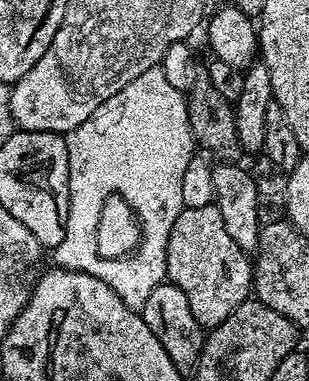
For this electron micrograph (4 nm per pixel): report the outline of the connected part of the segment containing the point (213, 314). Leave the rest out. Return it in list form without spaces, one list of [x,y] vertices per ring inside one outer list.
[[[214,205],[201,207],[185,207],[178,213],[174,221],[174,229],[170,229],[168,248],[166,249],[167,278],[182,293],[186,293],[186,301],[190,301],[190,310],[193,311],[198,325],[211,329],[222,325],[238,305],[247,303],[252,291],[252,266],[243,256],[238,245],[234,245],[234,237],[226,233],[226,221],[222,221],[222,213]]]

